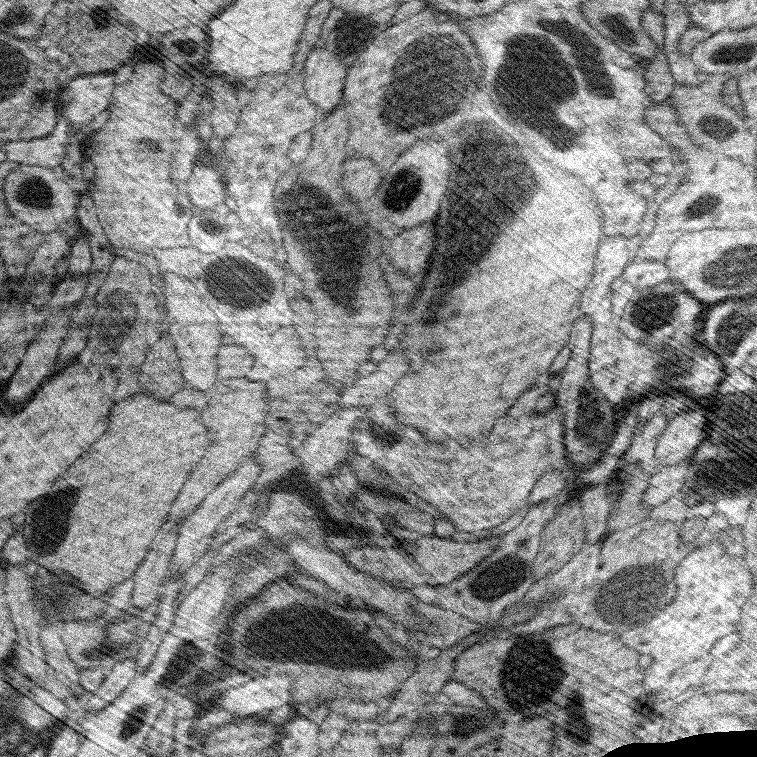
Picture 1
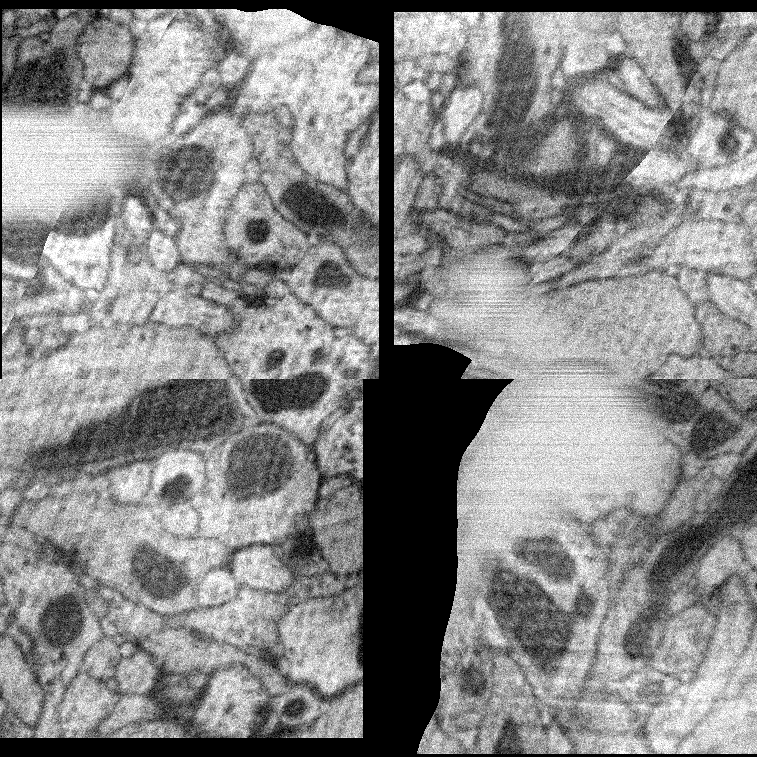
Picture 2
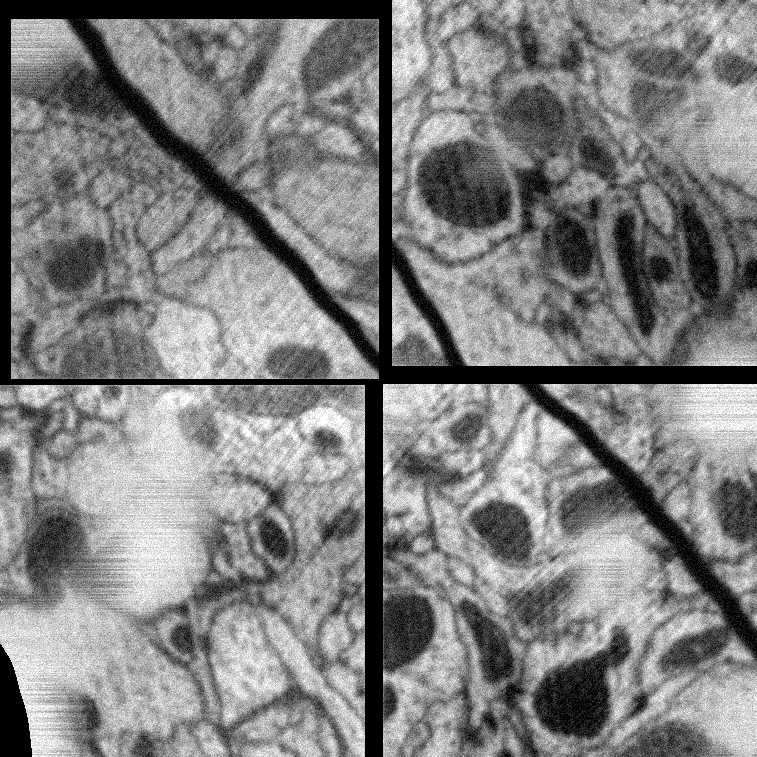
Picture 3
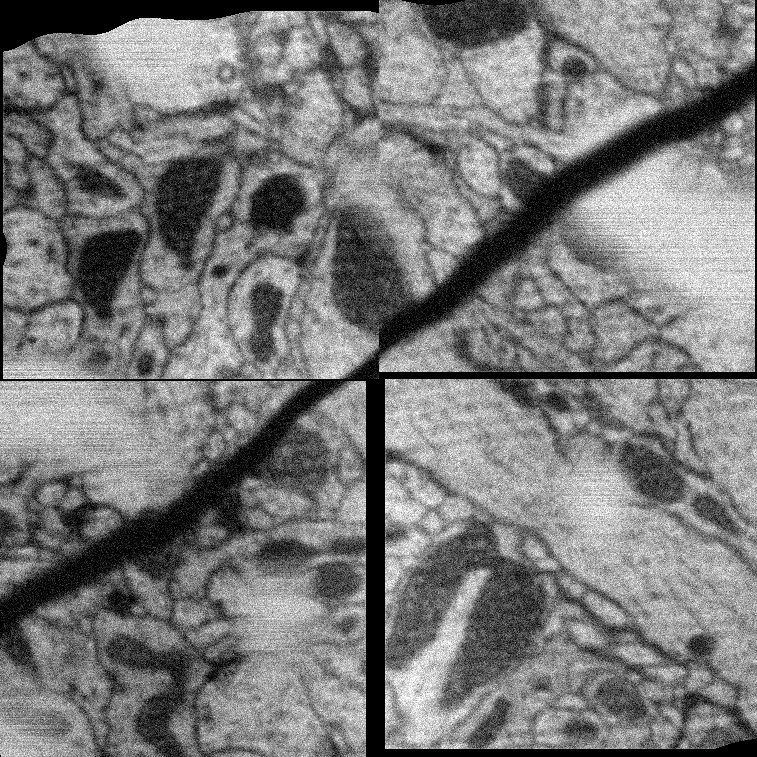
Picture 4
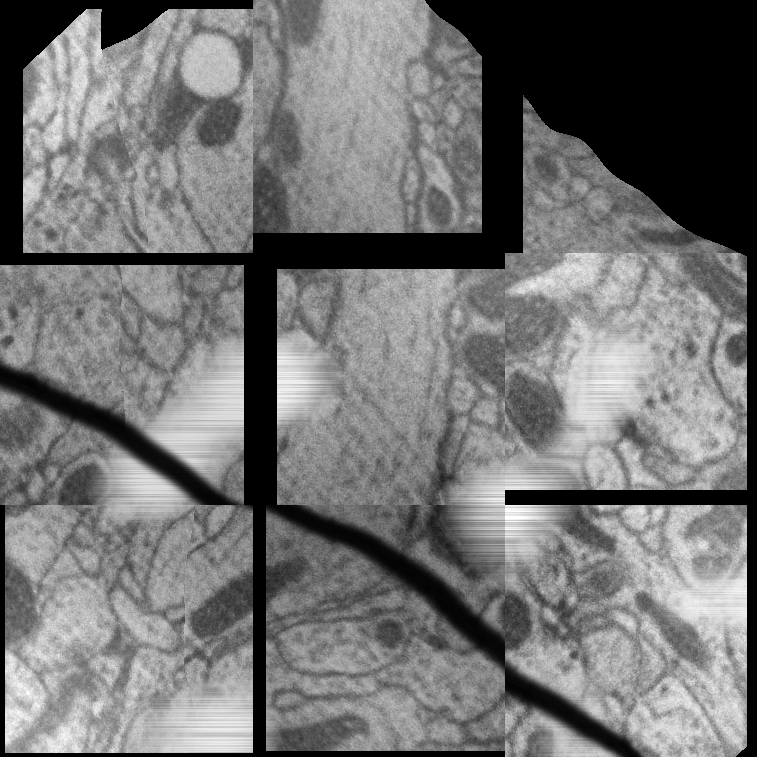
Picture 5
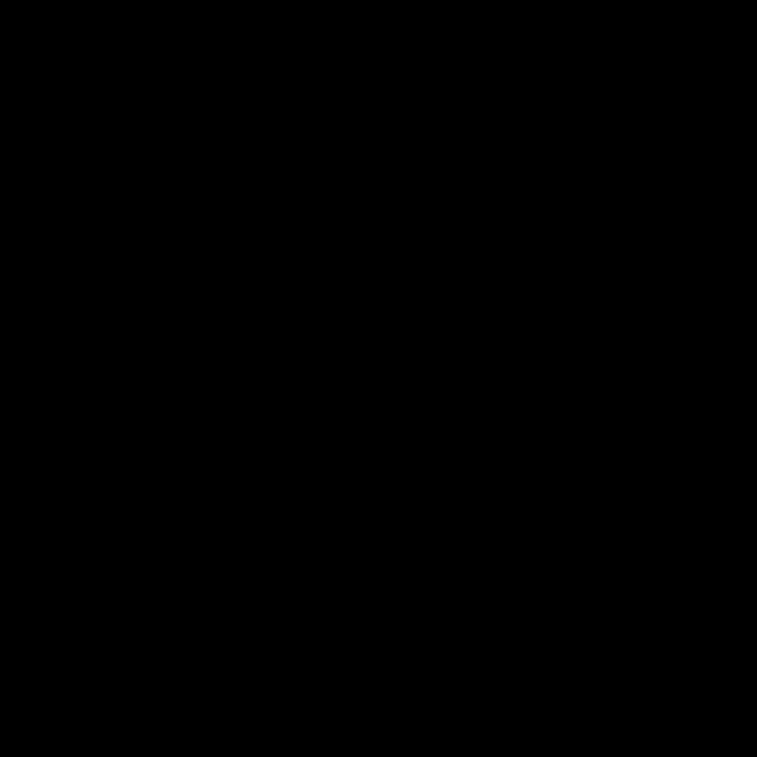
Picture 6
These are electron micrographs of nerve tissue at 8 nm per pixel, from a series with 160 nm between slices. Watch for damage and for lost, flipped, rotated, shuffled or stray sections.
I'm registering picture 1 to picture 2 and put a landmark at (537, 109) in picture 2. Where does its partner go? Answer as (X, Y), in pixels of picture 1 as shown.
(301, 604)

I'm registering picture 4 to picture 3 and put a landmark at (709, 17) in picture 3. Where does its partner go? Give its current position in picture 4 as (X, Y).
(120, 749)

